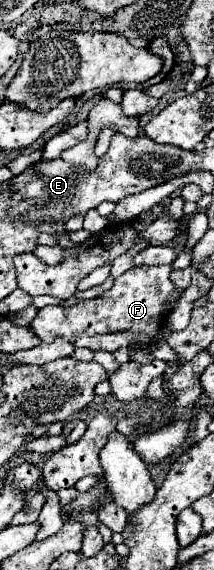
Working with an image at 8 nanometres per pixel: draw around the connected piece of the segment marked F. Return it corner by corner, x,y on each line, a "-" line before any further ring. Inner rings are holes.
140,265
132,267
124,275
120,275
114,281
114,287
106,291
102,297
78,301
72,307
44,307
38,311
34,321
30,323
30,329
44,341
54,341
56,337
64,337
74,341
82,335
100,335
100,333
118,333
118,331
134,331
144,335
154,335
164,325
164,305
168,301
176,303
180,299
180,293
176,293
176,287
170,281
170,265

